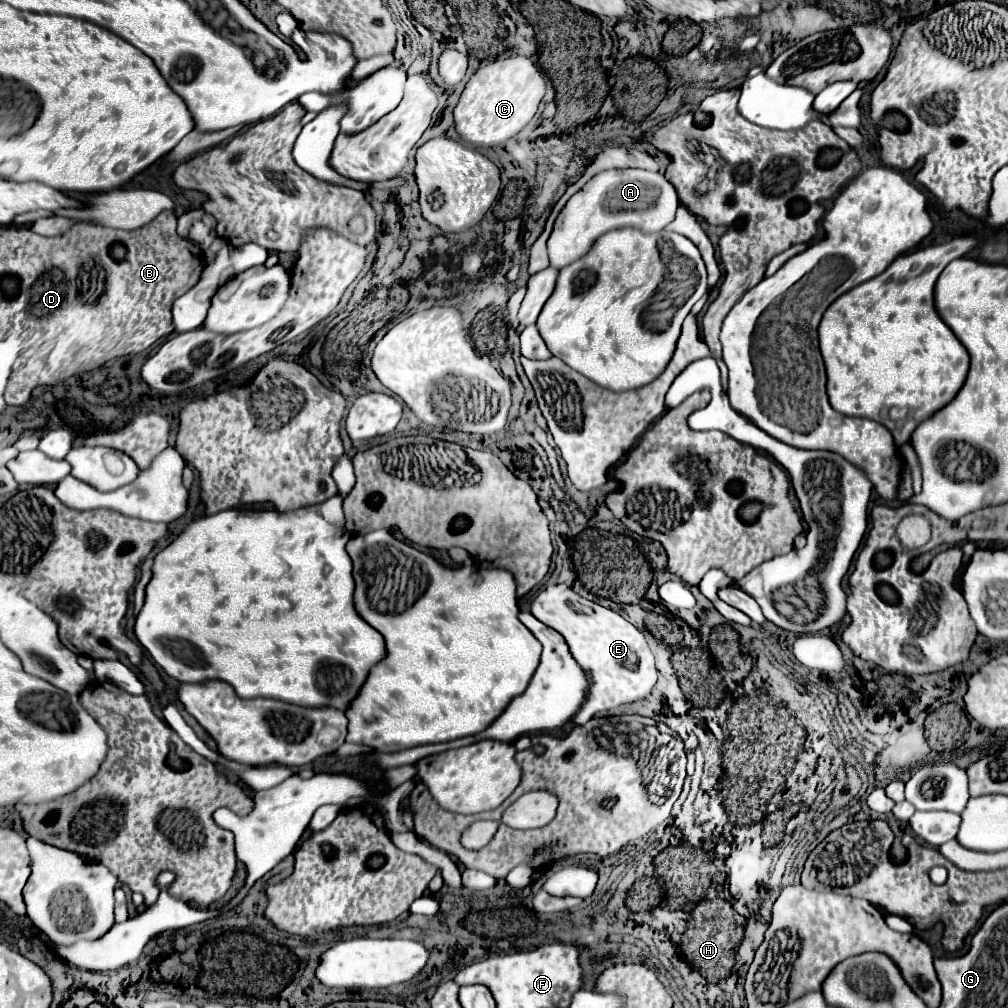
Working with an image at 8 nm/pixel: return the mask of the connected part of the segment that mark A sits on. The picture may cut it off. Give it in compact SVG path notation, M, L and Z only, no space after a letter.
M611 169L611 171L603 171L599 175L595 175L581 191L577 191L567 205L563 207L563 211L559 213L553 233L549 237L549 259L551 265L557 269L567 267L569 263L581 259L583 255L589 253L589 249L595 245L595 241L611 231L611 229L621 229L621 227L635 227L641 229L643 233L657 233L661 229L665 229L671 223L671 211L677 211L679 207L679 199L675 193L675 187L661 175L661 173L651 173L651 171L643 171L643 169Z

